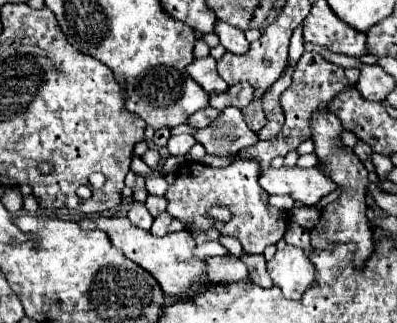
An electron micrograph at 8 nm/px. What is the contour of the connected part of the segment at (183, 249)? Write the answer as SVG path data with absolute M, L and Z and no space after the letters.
M91 217L91 219L82 219L79 225L85 230L101 229L105 231L113 247L123 251L127 259L137 261L145 271L149 271L161 283L161 289L165 291L165 295L185 297L189 289L207 275L207 263L193 255L195 241L187 229L177 231L177 233L167 233L163 237L155 237L149 231L143 231L131 225L127 217Z

